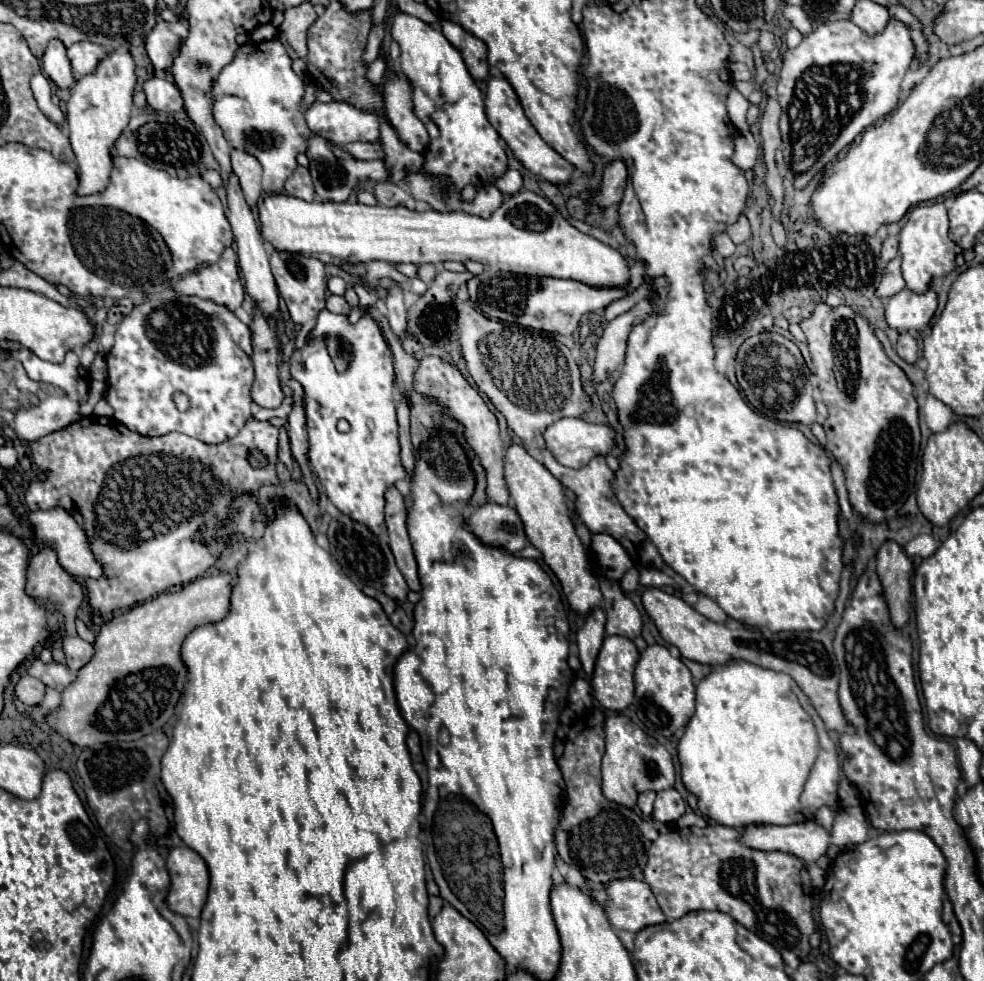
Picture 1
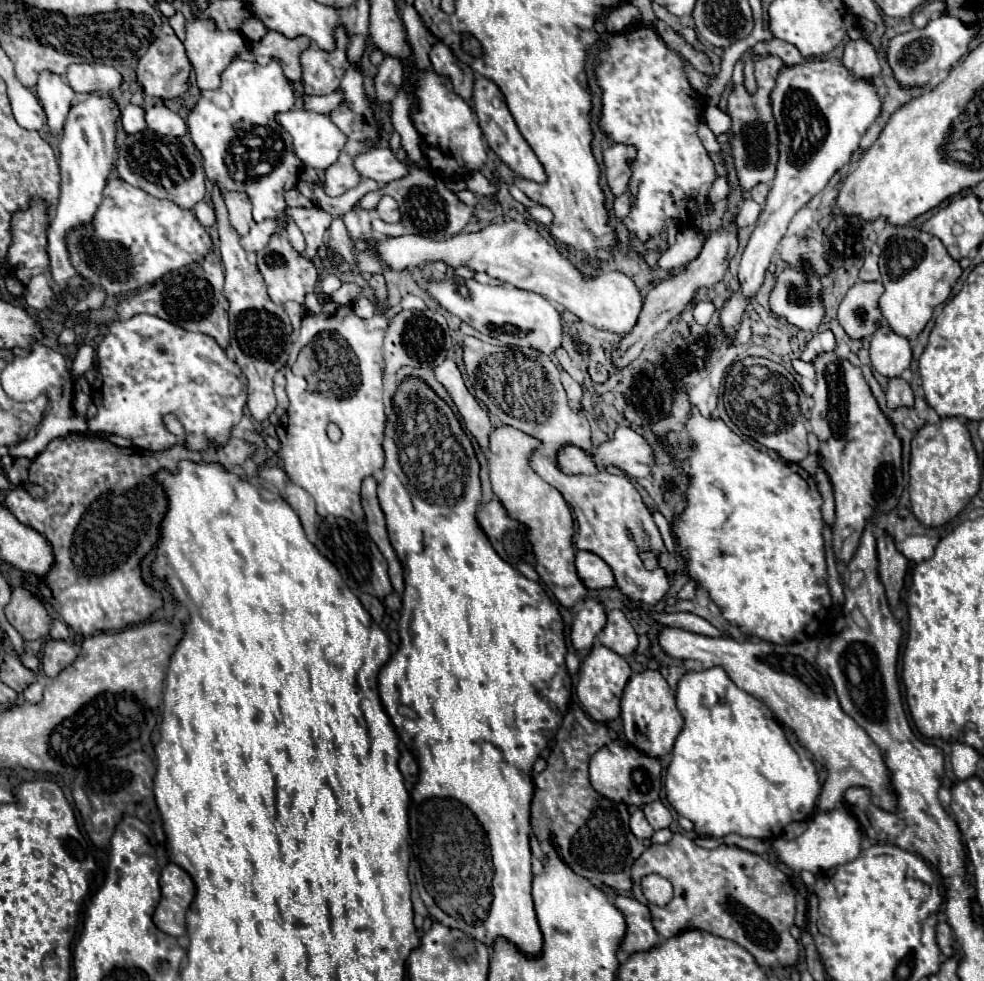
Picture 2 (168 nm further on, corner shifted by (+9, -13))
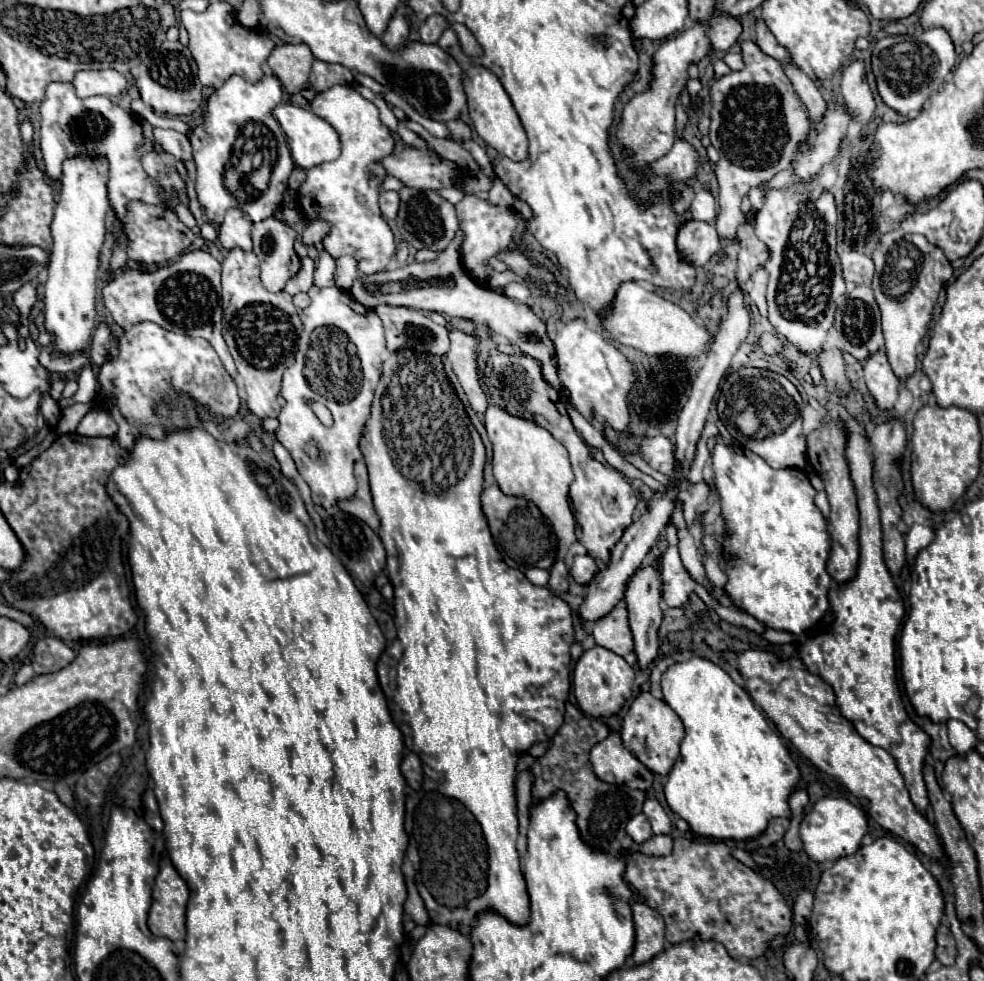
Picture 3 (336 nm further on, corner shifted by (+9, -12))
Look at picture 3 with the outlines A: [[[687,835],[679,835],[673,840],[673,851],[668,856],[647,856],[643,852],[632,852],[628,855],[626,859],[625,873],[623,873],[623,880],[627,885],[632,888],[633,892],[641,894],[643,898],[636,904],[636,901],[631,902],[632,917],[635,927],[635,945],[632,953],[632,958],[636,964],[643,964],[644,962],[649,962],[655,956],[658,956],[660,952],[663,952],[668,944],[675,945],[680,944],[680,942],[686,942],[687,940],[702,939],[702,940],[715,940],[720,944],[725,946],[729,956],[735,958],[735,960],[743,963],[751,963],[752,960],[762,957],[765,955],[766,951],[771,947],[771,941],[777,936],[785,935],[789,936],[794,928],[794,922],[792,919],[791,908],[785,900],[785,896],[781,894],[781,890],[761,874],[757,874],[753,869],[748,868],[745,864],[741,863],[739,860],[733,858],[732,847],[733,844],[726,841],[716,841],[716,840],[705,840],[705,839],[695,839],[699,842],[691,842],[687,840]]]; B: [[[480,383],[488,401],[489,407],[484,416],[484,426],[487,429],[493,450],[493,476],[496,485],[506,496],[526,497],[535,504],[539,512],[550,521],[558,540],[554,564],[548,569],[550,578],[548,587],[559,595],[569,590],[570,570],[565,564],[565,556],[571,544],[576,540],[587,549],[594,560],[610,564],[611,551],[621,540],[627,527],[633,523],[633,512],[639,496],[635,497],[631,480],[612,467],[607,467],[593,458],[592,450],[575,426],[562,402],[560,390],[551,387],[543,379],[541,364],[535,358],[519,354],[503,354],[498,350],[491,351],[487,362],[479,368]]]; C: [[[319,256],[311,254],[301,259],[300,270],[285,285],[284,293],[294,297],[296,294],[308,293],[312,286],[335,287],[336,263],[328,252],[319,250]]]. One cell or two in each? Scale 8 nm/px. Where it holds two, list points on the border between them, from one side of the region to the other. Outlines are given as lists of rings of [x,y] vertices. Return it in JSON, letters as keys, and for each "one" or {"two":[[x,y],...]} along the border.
{"A":{"two":[[641,901],[652,907],[661,916],[664,921],[664,937],[667,944]]},"B":{"two":[[489,406],[494,404],[544,427],[567,450],[574,476],[567,495],[578,539]]},"C":{"two":[[315,256],[314,271],[314,285]]}}

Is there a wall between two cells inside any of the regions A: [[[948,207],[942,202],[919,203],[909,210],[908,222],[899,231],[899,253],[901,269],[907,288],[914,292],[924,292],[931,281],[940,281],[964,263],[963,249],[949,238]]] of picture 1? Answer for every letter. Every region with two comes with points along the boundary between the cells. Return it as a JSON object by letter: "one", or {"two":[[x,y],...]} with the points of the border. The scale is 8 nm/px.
{"A":"one"}

